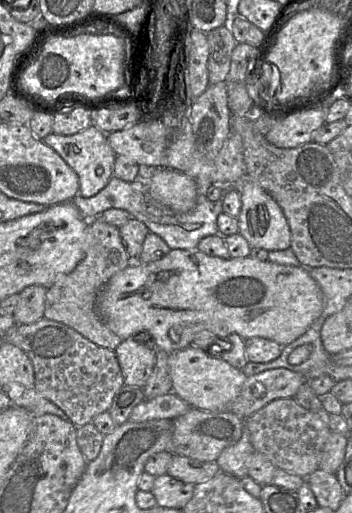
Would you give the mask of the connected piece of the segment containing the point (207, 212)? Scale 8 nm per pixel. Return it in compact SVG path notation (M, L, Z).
M199 193L195 207L186 213L177 213L171 209L155 211L155 216L145 211L141 222L149 232L161 237L171 249L196 249L199 241L210 235L218 234L217 217L222 213L223 196L217 201L210 201L204 193Z

